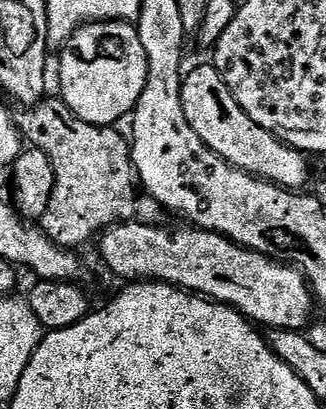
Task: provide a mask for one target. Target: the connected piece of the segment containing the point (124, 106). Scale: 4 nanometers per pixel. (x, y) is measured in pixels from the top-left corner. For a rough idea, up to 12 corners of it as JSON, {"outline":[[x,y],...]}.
{"outline":[[87,22],[61,47],[62,101],[114,126],[144,92],[128,22]]}

